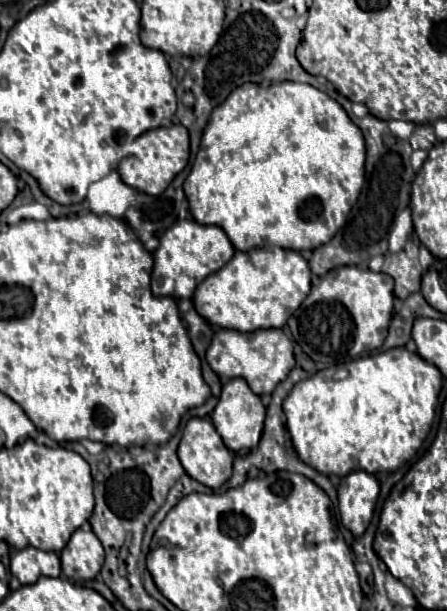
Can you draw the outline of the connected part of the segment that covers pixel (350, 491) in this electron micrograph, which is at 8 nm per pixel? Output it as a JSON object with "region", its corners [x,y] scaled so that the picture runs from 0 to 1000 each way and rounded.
{"region":[[[787,771],[761,784],[756,794],[761,853],[779,869],[787,869],[787,876],[801,879],[819,869],[837,840],[846,807],[850,794],[841,794],[841,781],[832,774]]]}

